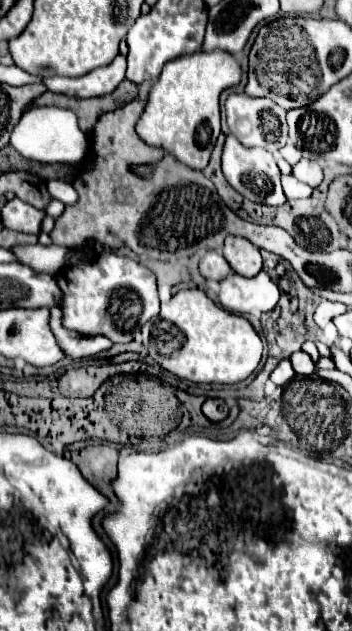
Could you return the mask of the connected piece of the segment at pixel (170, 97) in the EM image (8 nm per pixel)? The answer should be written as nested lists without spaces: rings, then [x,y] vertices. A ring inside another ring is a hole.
[[[219,48],[209,52],[197,50],[193,54],[185,54],[167,62],[149,94],[145,112],[139,118],[139,138],[151,146],[165,148],[167,154],[175,154],[183,164],[203,170],[219,136],[219,96],[225,88],[237,86],[239,82],[239,60]]]

